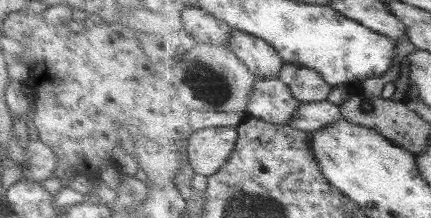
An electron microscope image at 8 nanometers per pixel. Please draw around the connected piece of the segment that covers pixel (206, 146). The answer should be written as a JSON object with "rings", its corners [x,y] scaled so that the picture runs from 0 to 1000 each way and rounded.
{"rings":[[[548,578],[455,596],[429,674],[439,775],[464,803],[497,803],[543,702],[552,642]]]}

